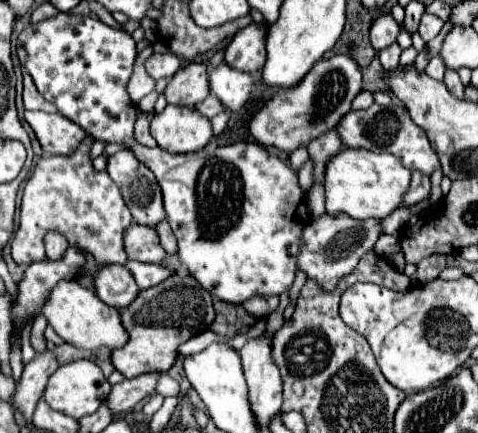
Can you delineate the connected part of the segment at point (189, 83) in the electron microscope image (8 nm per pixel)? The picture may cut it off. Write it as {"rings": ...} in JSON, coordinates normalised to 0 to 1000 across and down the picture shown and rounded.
{"rings":[[[393,145],[351,192],[347,233],[356,242],[406,247],[435,224],[435,169],[423,145]]]}

